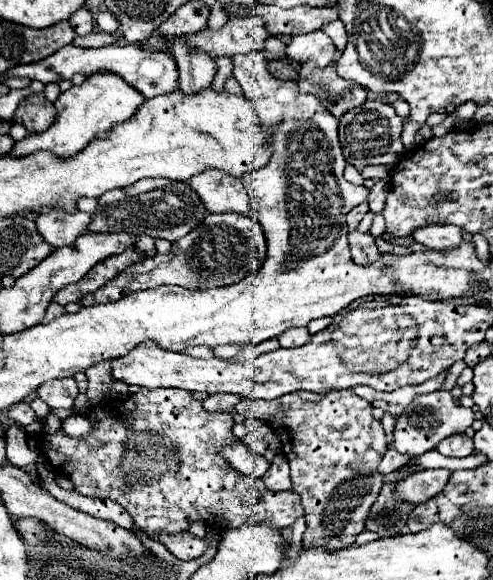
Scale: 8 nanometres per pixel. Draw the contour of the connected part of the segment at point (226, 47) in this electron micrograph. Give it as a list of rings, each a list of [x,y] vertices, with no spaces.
[[[260,17],[246,19],[230,19],[222,29],[210,31],[204,29],[194,35],[186,35],[186,43],[190,49],[206,51],[210,57],[220,55],[236,55],[250,51],[264,51],[264,41],[268,39],[268,31]]]

